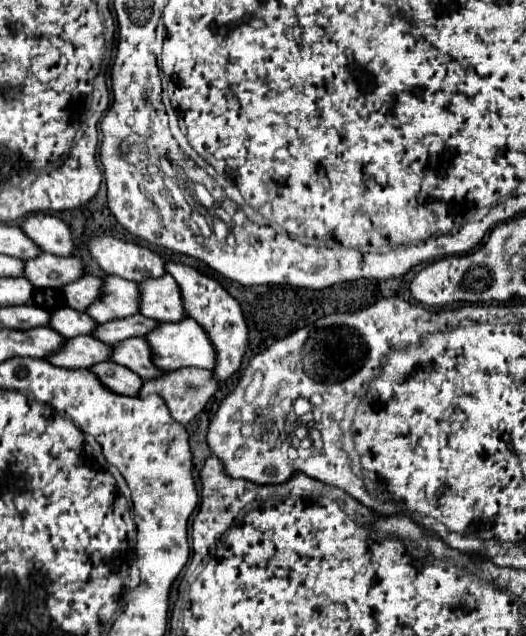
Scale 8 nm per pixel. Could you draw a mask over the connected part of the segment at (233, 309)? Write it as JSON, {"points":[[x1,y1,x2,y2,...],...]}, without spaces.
{"points":[[166,263,166,273,170,273,178,281,180,291,182,291,184,309,188,311,192,319,196,319,208,331,208,337,212,339,216,347,216,353,218,353,218,365,214,369,216,379,220,381,228,379,234,371,240,369,242,357,248,347,248,325,246,325,240,303,216,279,202,275,194,267,188,267,182,263]]}

